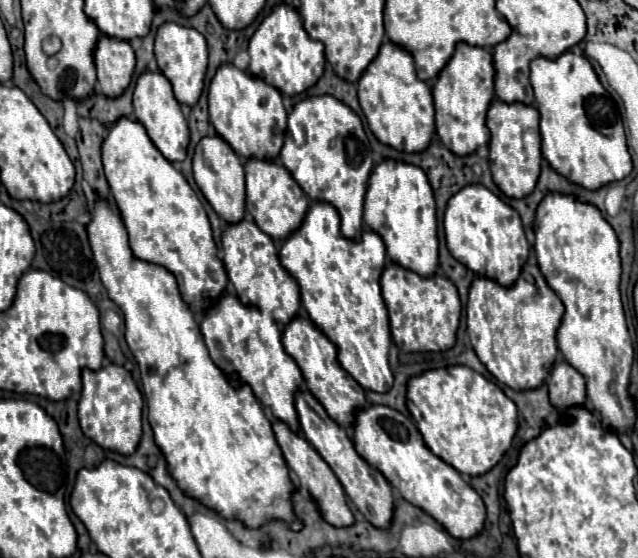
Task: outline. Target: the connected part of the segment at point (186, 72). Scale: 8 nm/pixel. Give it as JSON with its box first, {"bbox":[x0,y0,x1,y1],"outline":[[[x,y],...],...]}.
{"bbox":[155,23,207,107],"outline":[[[163,23],[155,35],[155,57],[161,73],[171,81],[175,99],[181,105],[195,107],[201,93],[207,71],[207,43],[197,29],[187,29],[177,23]]]}

